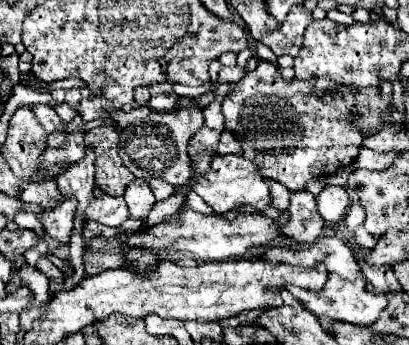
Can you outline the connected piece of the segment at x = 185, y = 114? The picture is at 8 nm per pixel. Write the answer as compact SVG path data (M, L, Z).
M197 106L179 108L173 112L151 112L145 120L139 120L121 130L119 156L135 178L141 178L145 182L151 178L161 178L171 186L185 186L193 176L193 162L187 146L203 122L203 110Z

